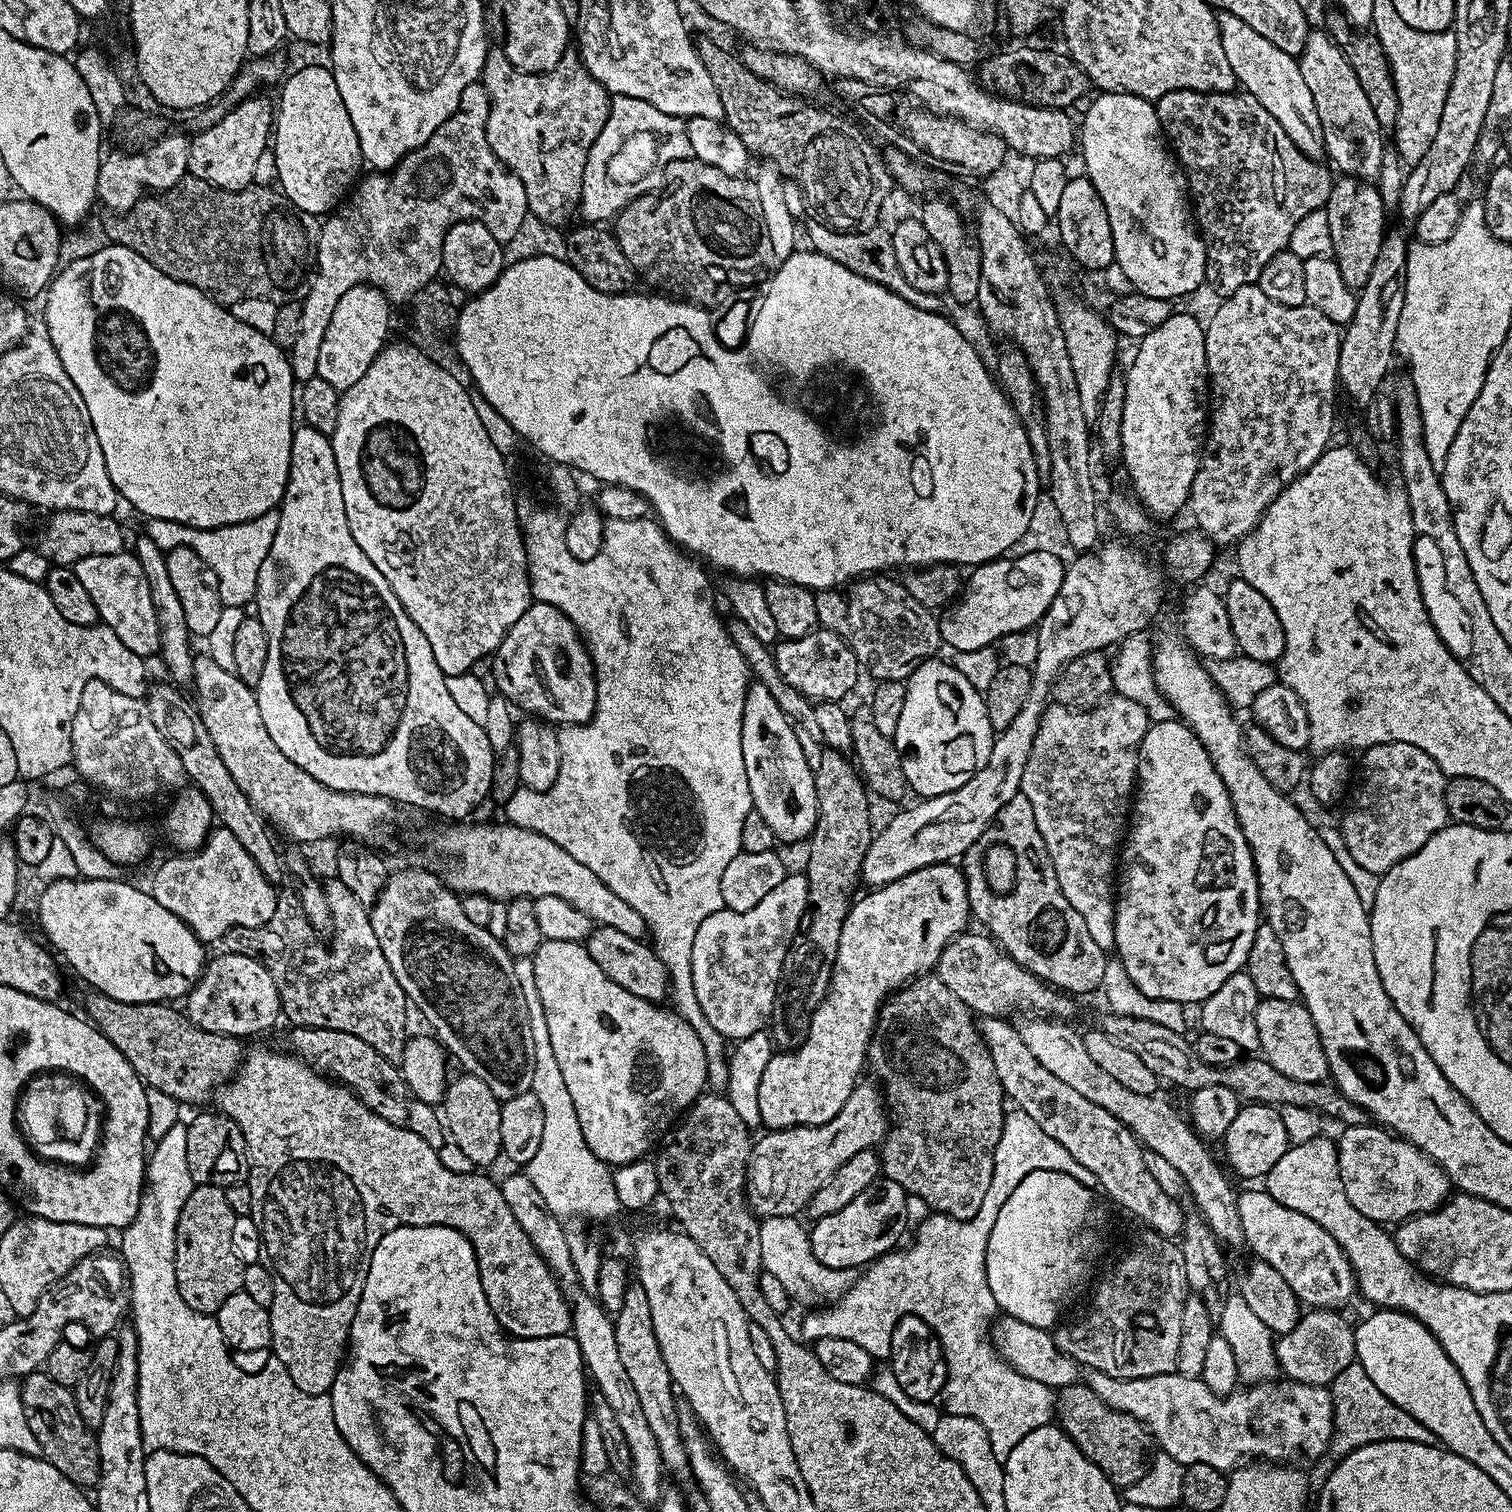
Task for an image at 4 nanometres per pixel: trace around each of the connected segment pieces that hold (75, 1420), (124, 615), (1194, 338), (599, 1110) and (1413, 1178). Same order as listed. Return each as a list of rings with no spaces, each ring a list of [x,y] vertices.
[[[47,1371],[32,1372],[20,1384],[21,1402],[24,1403],[31,1433],[38,1440],[40,1456],[50,1461],[70,1482],[85,1490],[95,1489],[100,1480],[98,1442],[93,1429],[82,1420],[73,1396],[73,1389],[54,1382]]]
[[[123,550],[114,554],[82,558],[74,565],[74,571],[79,582],[82,582],[93,599],[99,619],[106,627],[114,630],[114,634],[118,634],[118,638],[122,638],[122,642],[130,646],[130,650],[134,650],[134,654],[145,658],[155,657],[160,651],[160,631],[154,614],[154,602],[150,602],[150,582],[146,582],[146,574],[142,570],[140,559],[131,551]]]
[[[1180,310],[1173,311],[1162,326],[1140,337],[1136,357],[1126,368],[1125,406],[1121,426],[1122,467],[1128,471],[1128,480],[1135,499],[1149,517],[1172,516],[1189,503],[1194,474],[1200,465],[1202,441],[1206,436],[1206,421],[1210,416],[1208,363],[1204,345],[1205,325]]]
[[[544,939],[531,956],[530,967],[546,1014],[546,1024],[542,1027],[548,1033],[546,1044],[552,1048],[554,1058],[558,1058],[562,1078],[566,1078],[566,1090],[570,1090],[586,1146],[609,1166],[634,1163],[647,1157],[657,1141],[673,1127],[677,1117],[687,1112],[705,1091],[708,1063],[698,1034],[685,1022],[683,1015],[672,1010],[667,1012],[659,1003],[638,998],[630,994],[630,990],[622,990],[618,982],[606,978],[602,966],[590,958],[581,941]]]
[[[1372,1122],[1347,1127],[1341,1132],[1344,1133],[1336,1144],[1340,1181],[1346,1190],[1346,1198],[1350,1198],[1350,1206],[1354,1206],[1358,1214],[1376,1221],[1381,1226],[1395,1226],[1401,1220],[1421,1216],[1423,1212],[1434,1212],[1449,1199],[1450,1181],[1447,1174],[1408,1140],[1401,1140],[1399,1136],[1387,1130],[1378,1130],[1377,1125]]]

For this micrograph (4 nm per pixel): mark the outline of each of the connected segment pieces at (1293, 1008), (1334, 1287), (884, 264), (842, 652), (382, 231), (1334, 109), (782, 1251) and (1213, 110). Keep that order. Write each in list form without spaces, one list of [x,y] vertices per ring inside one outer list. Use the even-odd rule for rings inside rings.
[[[1261,999],[1255,1012],[1258,1028],[1259,1051],[1263,1059],[1270,1062],[1279,1073],[1295,1081],[1323,1083],[1328,1077],[1328,1063],[1322,1050],[1317,1028],[1303,1003],[1293,1000]]]
[[[1267,1190],[1260,1192],[1241,1191],[1237,1195],[1238,1217],[1241,1218],[1244,1243],[1248,1248],[1252,1247],[1252,1256],[1265,1260],[1282,1278],[1286,1278],[1286,1286],[1294,1290],[1294,1294],[1300,1299],[1301,1305],[1309,1309],[1326,1308],[1339,1309],[1339,1304],[1344,1304],[1351,1298],[1352,1292],[1357,1291],[1356,1278],[1350,1266],[1344,1250],[1338,1246],[1336,1239],[1326,1231],[1314,1218],[1306,1218],[1298,1210],[1290,1210],[1282,1202],[1275,1200]]]
[[[812,220],[810,222],[808,240],[810,242],[809,247],[813,251],[824,257],[833,258],[834,262],[846,266],[848,270],[853,270],[860,277],[886,286],[892,292],[897,292],[904,300],[917,303],[920,309],[928,311],[941,311],[943,309],[944,302],[941,297],[920,293],[906,284],[896,261],[891,231],[877,226],[862,232],[840,232],[829,228],[827,224],[821,221]]]
[[[817,627],[810,634],[793,640],[781,639],[775,645],[776,668],[796,692],[809,696],[812,702],[843,701],[843,696],[856,684],[858,665],[848,643],[829,628]]]
[[[477,82],[466,86],[466,90],[462,90],[462,98],[458,102],[456,107],[456,113],[449,118],[446,122],[442,122],[442,126],[438,126],[438,130],[434,130],[434,134],[430,137],[425,144],[420,148],[414,149],[413,152],[408,153],[395,168],[391,169],[387,174],[372,174],[376,176],[365,175],[363,179],[359,181],[353,187],[350,195],[343,201],[343,204],[348,207],[348,210],[356,210],[356,226],[364,226],[364,240],[414,240],[414,242],[444,242],[446,234],[450,230],[450,226],[454,226],[460,220],[482,220],[486,226],[486,230],[490,230],[490,234],[494,234],[494,238],[501,242],[507,242],[514,238],[518,234],[518,230],[522,226],[524,220],[529,219],[530,213],[528,210],[528,199],[526,198],[526,190],[522,186],[520,179],[508,171],[505,168],[502,161],[492,153],[490,150],[490,142],[486,138],[486,122],[490,118],[490,98],[488,92],[485,90],[483,83]],[[476,166],[490,166],[488,170],[488,186],[484,184],[484,188],[490,188],[492,192],[490,194],[496,194],[496,196],[490,196],[490,198],[480,198],[476,194],[486,194],[482,192],[478,186],[476,186],[476,178],[478,178],[478,172],[476,172]]]
[[[1312,30],[1298,59],[1302,78],[1314,96],[1314,110],[1318,110],[1327,159],[1332,159],[1343,175],[1375,181],[1375,176],[1384,168],[1385,133],[1370,107],[1370,98],[1366,98],[1366,90],[1362,90],[1362,82],[1358,82],[1358,74],[1354,74],[1344,56],[1343,47],[1327,31]]]
[[[766,1216],[759,1221],[761,1230],[761,1262],[763,1271],[769,1272],[782,1282],[791,1299],[798,1305],[824,1306],[843,1296],[852,1287],[858,1272],[855,1268],[831,1268],[818,1258],[812,1249],[812,1237],[807,1227],[796,1224],[796,1216]]]
[[[1174,90],[1173,92],[1167,92],[1160,100],[1155,101],[1155,106],[1161,132],[1176,132],[1176,141],[1170,145],[1170,148],[1178,157],[1179,167],[1182,169],[1186,177],[1187,187],[1194,197],[1194,219],[1200,236],[1204,240],[1204,253],[1206,254],[1205,281],[1209,285],[1212,283],[1214,287],[1221,288],[1221,293],[1224,294],[1238,290],[1247,284],[1257,283],[1262,274],[1262,266],[1266,266],[1266,262],[1270,262],[1270,258],[1274,258],[1274,254],[1287,249],[1290,234],[1294,234],[1294,226],[1298,226],[1298,222],[1302,222],[1307,216],[1311,216],[1313,212],[1321,211],[1324,205],[1328,203],[1334,176],[1331,176],[1320,165],[1321,161],[1319,159],[1302,154],[1302,150],[1298,150],[1298,146],[1294,146],[1294,142],[1290,142],[1290,134],[1286,134],[1286,130],[1282,130],[1282,126],[1278,126],[1278,122],[1274,122],[1274,118],[1266,110],[1266,106],[1262,106],[1258,102],[1258,98],[1254,98],[1243,90],[1233,90],[1231,92]]]

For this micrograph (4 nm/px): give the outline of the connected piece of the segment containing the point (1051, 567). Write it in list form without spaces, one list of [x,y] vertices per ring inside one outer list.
[[[1030,552],[1030,553],[1021,553],[1018,558],[1014,558],[1015,556],[1004,556],[998,560],[991,560],[989,563],[975,565],[971,572],[972,574],[967,575],[965,584],[963,585],[960,596],[957,597],[956,601],[953,601],[952,604],[947,605],[939,615],[939,632],[941,643],[948,647],[950,646],[951,651],[954,652],[965,652],[966,650],[976,650],[982,649],[984,647],[991,647],[995,645],[996,640],[1000,638],[1004,638],[1010,634],[1016,634],[1018,632],[1022,632],[1028,628],[1033,629],[1040,620],[1043,619],[1045,612],[1048,610],[1050,604],[1052,604],[1052,600],[1057,597],[1058,590],[1061,589],[1062,586],[1062,578],[1064,577],[1065,563],[1062,563],[1060,559],[1053,556],[1053,554],[1049,554],[1047,552]]]

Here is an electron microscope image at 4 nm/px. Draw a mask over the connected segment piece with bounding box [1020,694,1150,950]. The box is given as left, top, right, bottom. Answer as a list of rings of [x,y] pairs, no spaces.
[[[1117,694],[1109,696],[1103,704],[1098,704],[1087,710],[1067,708],[1055,702],[1049,703],[1040,716],[1038,732],[1034,738],[1034,744],[1030,746],[1030,758],[1026,758],[1026,770],[1022,770],[1020,792],[1030,800],[1031,806],[1033,806],[1034,821],[1037,823],[1038,833],[1042,836],[1042,842],[1045,843],[1054,873],[1057,874],[1058,886],[1061,887],[1062,894],[1066,896],[1070,906],[1074,910],[1078,910],[1078,914],[1082,914],[1082,922],[1086,922],[1086,930],[1090,934],[1090,938],[1094,938],[1094,942],[1098,942],[1098,946],[1105,950],[1111,949],[1114,945],[1112,918],[1114,915],[1114,877],[1118,872],[1118,845],[1130,824],[1130,805],[1134,800],[1136,786],[1136,756],[1140,752],[1140,743],[1148,727],[1150,727],[1150,721],[1147,710],[1138,702]]]

